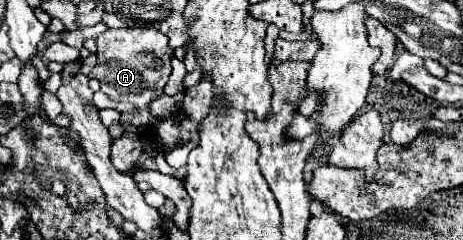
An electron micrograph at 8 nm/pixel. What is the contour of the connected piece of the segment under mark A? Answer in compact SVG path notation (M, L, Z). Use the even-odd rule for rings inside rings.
M140 27L106 29L104 33L100 33L96 37L96 47L98 47L98 51L96 51L98 69L100 69L98 77L102 79L100 91L106 93L114 101L128 101L128 103L136 105L136 113L124 113L120 123L124 125L126 131L132 131L132 133L140 133L140 131L148 129L154 123L154 117L148 111L148 103L162 95L162 89L164 89L164 85L170 77L170 71L172 71L172 47L168 45L168 37L154 27L146 27L146 29L140 29Z

